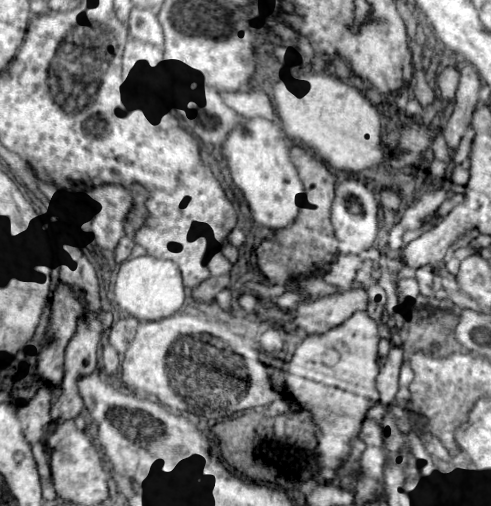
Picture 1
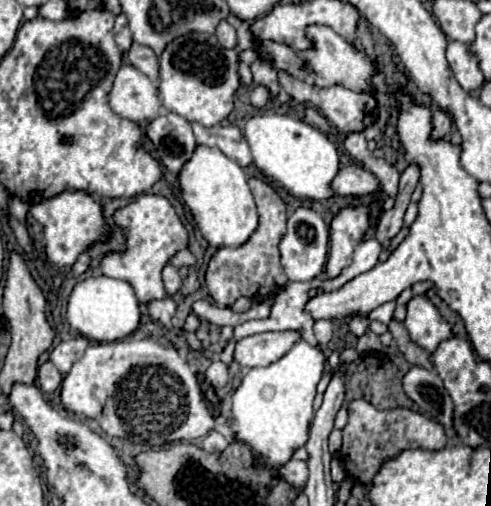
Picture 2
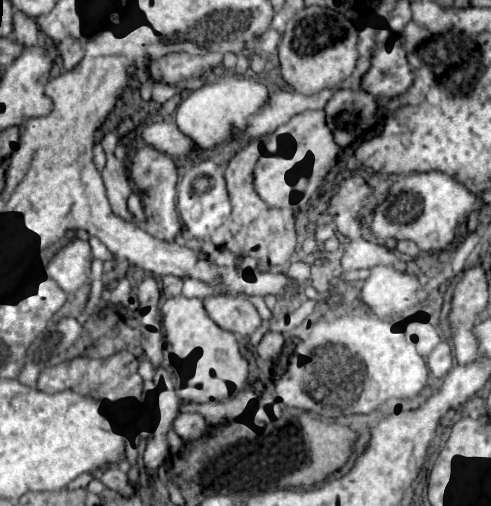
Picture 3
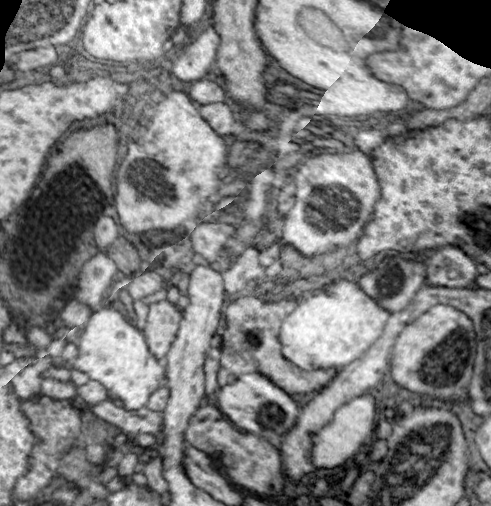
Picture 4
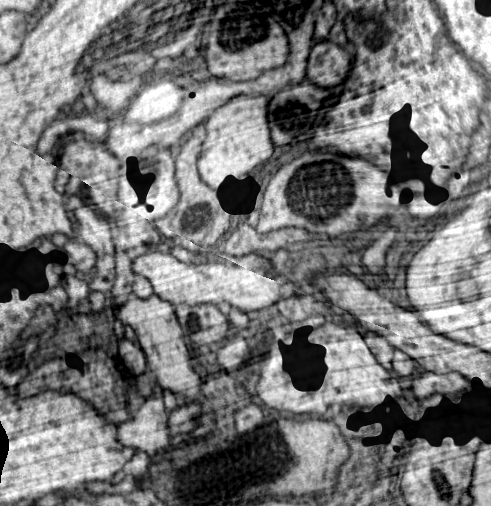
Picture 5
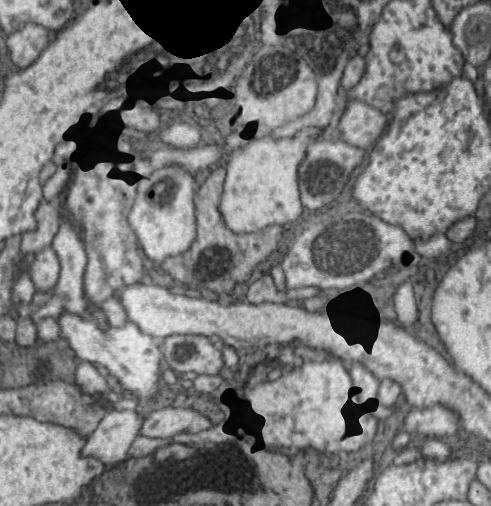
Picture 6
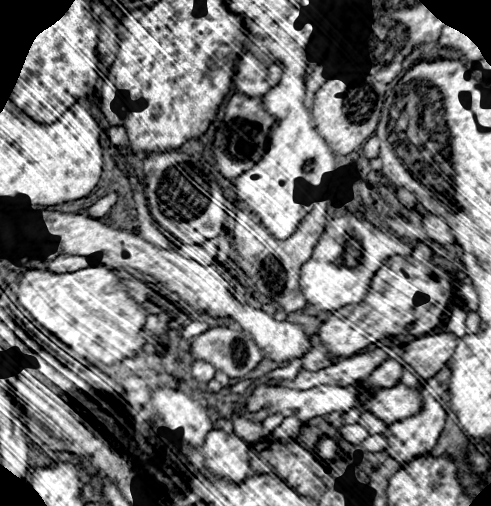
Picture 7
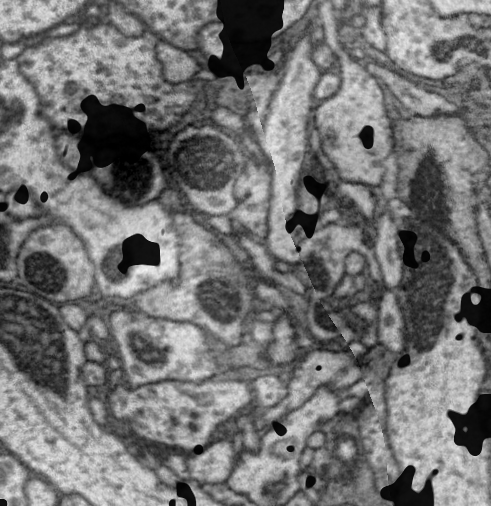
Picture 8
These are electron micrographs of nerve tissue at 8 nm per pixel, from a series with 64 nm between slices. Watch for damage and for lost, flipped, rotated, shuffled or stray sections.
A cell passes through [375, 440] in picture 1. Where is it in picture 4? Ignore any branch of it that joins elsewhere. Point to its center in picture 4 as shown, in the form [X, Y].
[75, 313]

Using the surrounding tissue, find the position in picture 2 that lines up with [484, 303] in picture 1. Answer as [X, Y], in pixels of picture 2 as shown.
[431, 353]

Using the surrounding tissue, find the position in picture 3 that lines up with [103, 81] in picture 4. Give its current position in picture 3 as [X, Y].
[409, 469]

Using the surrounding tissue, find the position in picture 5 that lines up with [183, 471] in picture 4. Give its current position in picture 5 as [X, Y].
[84, 237]

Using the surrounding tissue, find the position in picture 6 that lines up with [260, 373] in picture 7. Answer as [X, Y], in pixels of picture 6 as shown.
[155, 350]

